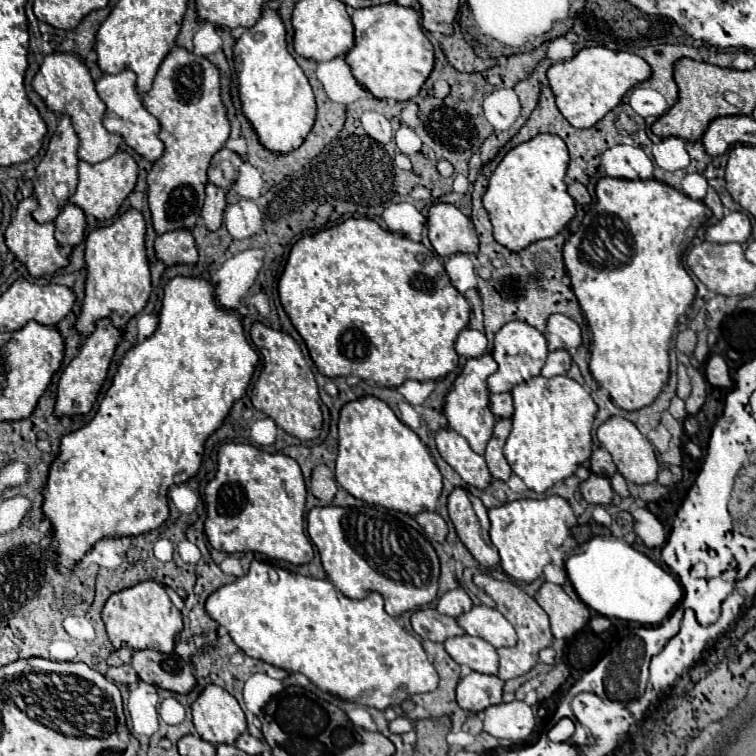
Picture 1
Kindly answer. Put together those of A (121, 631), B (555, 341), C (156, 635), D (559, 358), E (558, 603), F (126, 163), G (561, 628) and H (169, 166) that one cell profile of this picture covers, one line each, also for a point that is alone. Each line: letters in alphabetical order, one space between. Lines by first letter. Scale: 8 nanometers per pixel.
A C
B
D
E G
F
H

